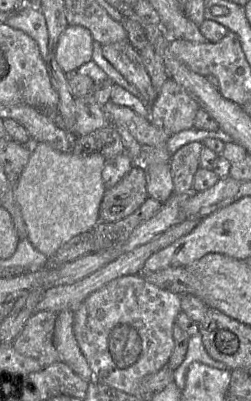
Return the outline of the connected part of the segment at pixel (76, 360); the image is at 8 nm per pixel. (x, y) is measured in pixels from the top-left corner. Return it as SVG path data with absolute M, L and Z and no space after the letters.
M74 311L59 312L54 325L53 344L61 361L67 364L81 379L94 382L95 378L80 350L73 333Z

